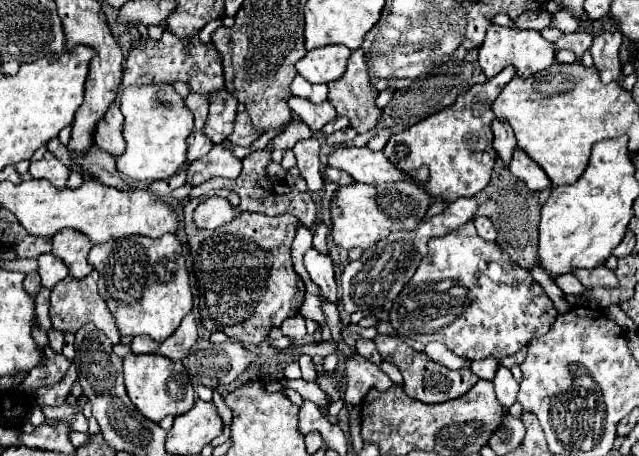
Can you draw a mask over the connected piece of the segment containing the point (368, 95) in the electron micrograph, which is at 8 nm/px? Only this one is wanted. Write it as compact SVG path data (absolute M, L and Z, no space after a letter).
M355 49L345 75L329 83L329 103L339 115L351 121L357 133L365 133L373 129L381 117L381 109L375 107L375 97L377 91L369 85L365 55L361 49Z

